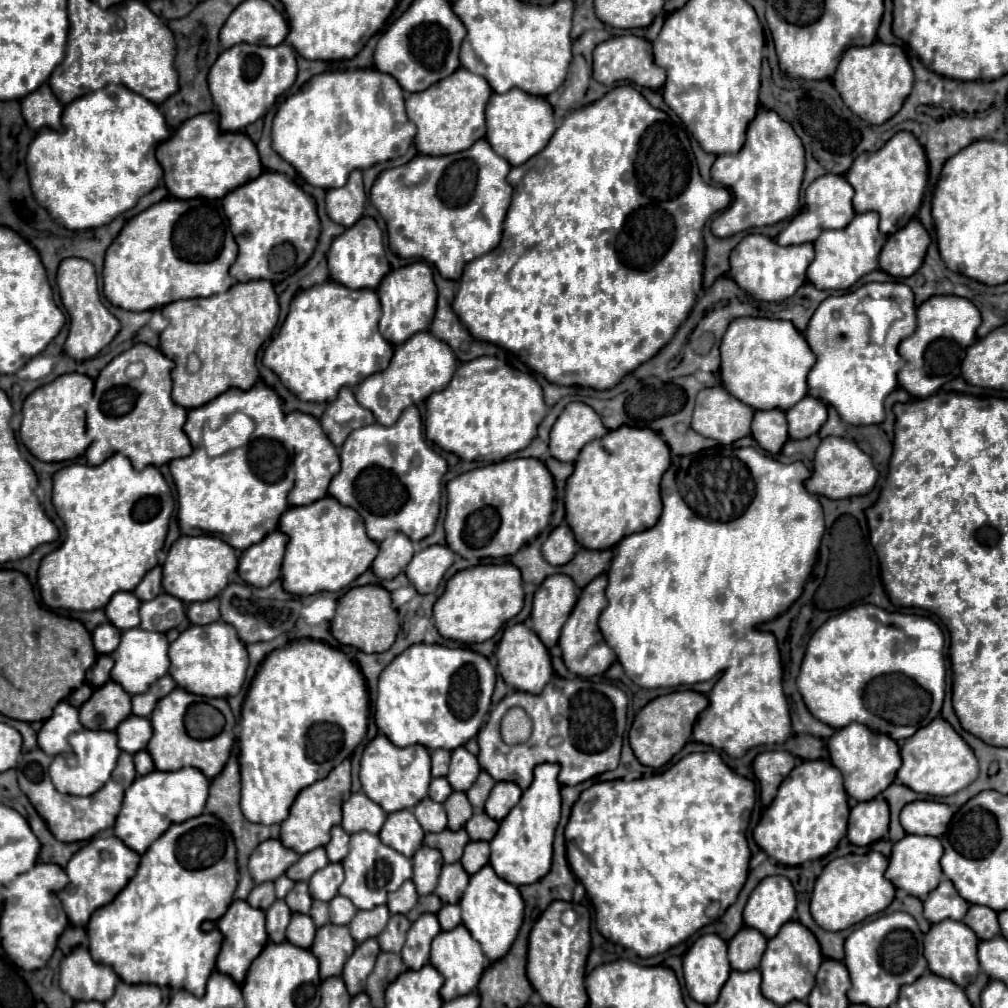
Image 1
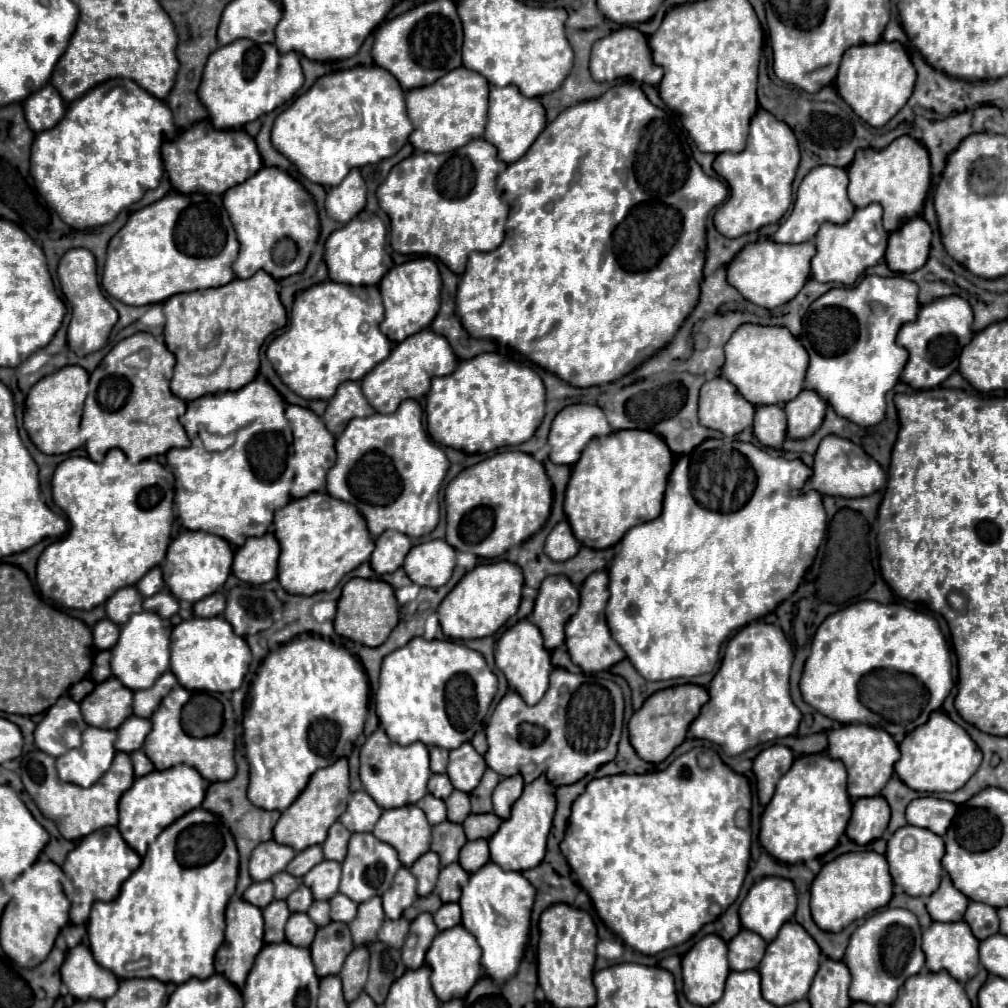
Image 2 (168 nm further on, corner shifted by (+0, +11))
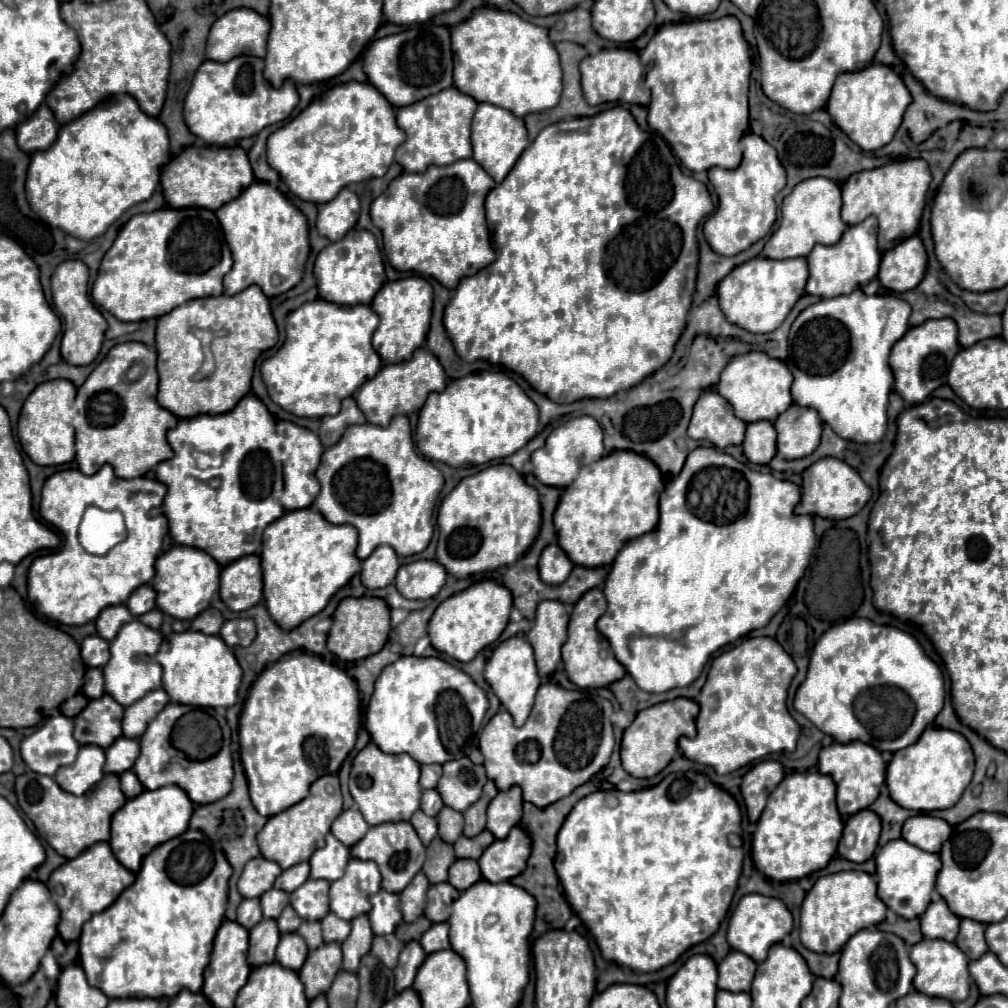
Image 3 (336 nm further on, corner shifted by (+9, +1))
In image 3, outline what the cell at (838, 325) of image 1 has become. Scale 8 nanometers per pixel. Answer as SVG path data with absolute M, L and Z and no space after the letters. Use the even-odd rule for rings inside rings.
M853 290L847 296L819 300L805 308L791 326L789 332L789 356L787 366L795 376L791 388L795 404L815 408L825 424L837 432L837 436L853 442L879 442L887 430L887 402L893 388L893 370L887 362L893 344L909 330L911 306L893 294L867 296L861 290Z

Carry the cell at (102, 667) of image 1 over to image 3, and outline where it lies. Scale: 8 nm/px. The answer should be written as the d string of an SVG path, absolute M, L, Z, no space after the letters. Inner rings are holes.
M87 668L87 672L85 672L85 684L83 684L81 692L87 698L103 696L103 672L101 672L101 668Z

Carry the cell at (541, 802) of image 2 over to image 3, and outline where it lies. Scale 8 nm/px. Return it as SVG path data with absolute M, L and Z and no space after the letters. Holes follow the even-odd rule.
M517 824L511 828L507 838L495 840L489 848L485 848L483 856L479 858L481 874L489 882L505 882L509 878L519 876L527 868L529 856L529 832L525 832L525 828Z

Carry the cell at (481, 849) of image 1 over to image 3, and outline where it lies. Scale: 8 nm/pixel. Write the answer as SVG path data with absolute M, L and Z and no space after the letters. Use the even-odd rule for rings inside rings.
M459 858L449 868L449 884L453 884L457 890L465 890L473 886L477 880L481 880L481 870L477 860Z

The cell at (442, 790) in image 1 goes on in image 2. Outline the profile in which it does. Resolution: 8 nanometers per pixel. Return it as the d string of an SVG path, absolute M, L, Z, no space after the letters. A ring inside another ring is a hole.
M432 774L430 782L428 782L428 790L430 790L430 794L434 794L436 798L446 800L446 798L452 794L454 788L452 788L452 784L450 784L450 780L448 780L446 774Z

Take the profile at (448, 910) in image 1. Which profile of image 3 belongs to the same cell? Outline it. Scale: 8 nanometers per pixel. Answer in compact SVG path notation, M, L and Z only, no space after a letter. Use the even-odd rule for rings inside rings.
M437 922L433 924L423 936L421 936L421 946L425 952L437 952L441 948L449 948L449 924L447 922Z

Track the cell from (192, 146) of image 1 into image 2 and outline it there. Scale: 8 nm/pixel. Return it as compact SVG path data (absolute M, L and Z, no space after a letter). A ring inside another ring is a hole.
M208 120L194 124L176 140L166 142L162 146L162 160L174 190L182 194L224 194L230 186L238 186L238 182L244 182L263 166L256 142L250 134L244 130L216 130Z

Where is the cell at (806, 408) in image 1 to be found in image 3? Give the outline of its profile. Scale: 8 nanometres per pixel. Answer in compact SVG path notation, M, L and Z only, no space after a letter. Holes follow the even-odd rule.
M791 404L777 420L777 452L787 458L803 458L811 454L821 438L821 418L813 408Z

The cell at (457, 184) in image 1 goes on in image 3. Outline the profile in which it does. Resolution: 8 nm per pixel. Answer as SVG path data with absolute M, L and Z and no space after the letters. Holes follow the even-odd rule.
M457 160L449 166L429 166L423 174L407 174L403 172L387 190L373 200L371 204L371 220L383 234L383 252L391 266L401 272L417 272L421 276L431 276L441 282L445 288L457 288L463 276L469 276L493 262L493 246L491 234L485 220L485 196L495 186L495 180L473 160Z

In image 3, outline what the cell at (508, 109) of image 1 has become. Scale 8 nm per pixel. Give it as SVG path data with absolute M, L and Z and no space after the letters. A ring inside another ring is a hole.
M481 102L477 106L471 124L471 142L473 142L473 160L477 160L485 168L485 172L493 176L495 182L501 182L517 162L521 152L527 148L529 138L527 138L527 128L523 118L515 116L505 108Z

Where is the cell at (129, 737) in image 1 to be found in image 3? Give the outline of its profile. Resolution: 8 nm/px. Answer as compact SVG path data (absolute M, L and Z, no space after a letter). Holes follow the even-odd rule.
M119 736L107 750L105 750L107 762L105 762L105 772L121 774L125 770L131 770L137 756L139 756L139 742L135 738Z

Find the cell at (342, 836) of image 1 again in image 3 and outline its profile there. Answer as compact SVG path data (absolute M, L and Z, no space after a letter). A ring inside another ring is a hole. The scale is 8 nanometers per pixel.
M327 834L325 842L327 844L309 858L311 878L323 878L333 882L343 876L351 850L345 844L341 844L333 834Z

